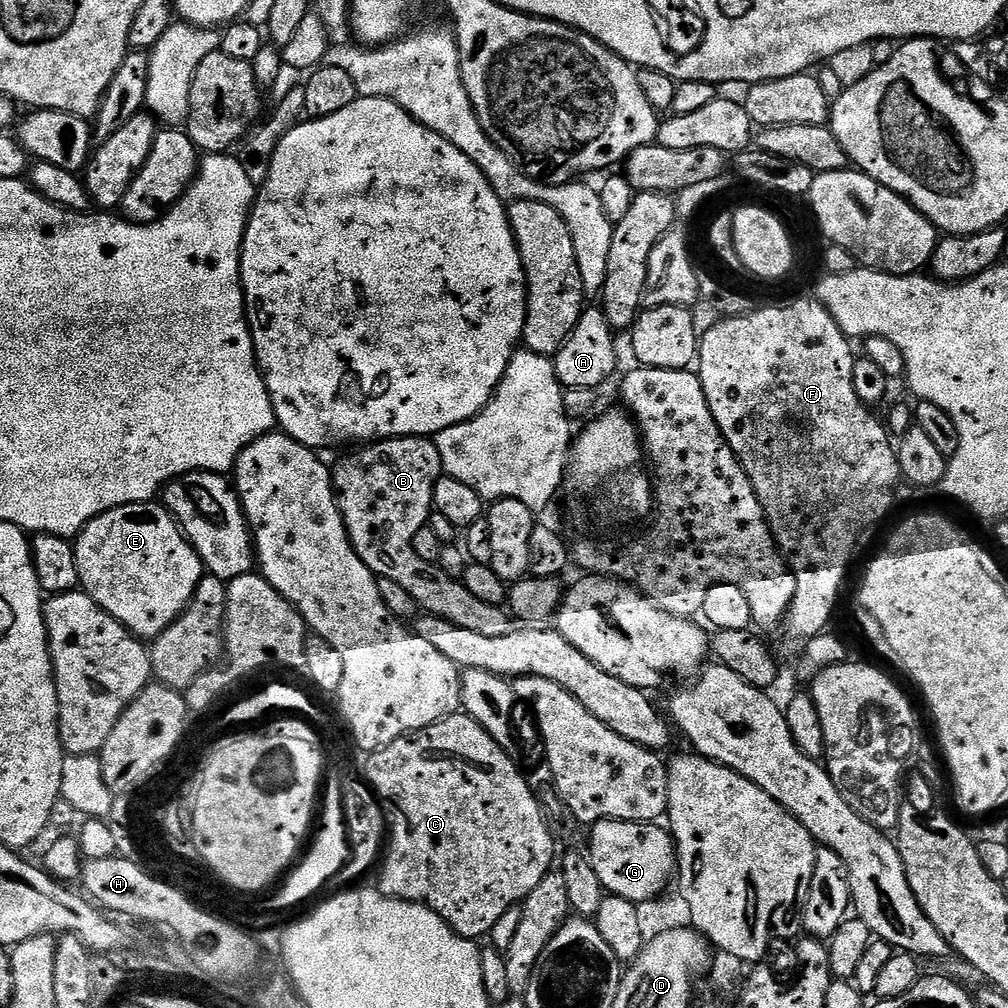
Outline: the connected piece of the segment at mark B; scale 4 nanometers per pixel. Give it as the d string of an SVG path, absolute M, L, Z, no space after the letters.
M394 436L390 440L378 440L357 447L353 456L340 460L331 469L332 491L336 496L336 506L344 521L344 529L348 532L348 541L356 551L358 558L371 570L373 577L385 576L392 584L397 584L414 603L421 613L437 616L439 620L453 624L462 630L468 630L482 636L499 636L500 608L495 604L487 604L468 593L463 583L445 578L429 561L418 558L406 546L406 534L411 534L417 528L427 525L428 515L433 511L432 464L436 460L436 450L433 441L419 436Z

